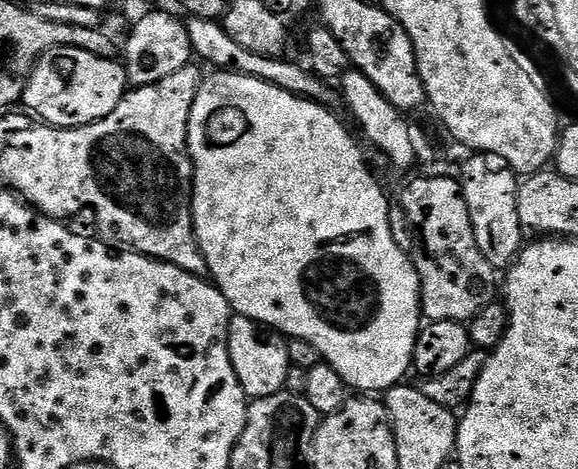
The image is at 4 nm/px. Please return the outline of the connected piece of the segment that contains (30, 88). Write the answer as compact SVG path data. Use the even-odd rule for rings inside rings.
M58 46L43 54L30 73L22 102L25 109L45 125L71 130L108 116L127 92L126 67L121 61L101 58L79 46Z

